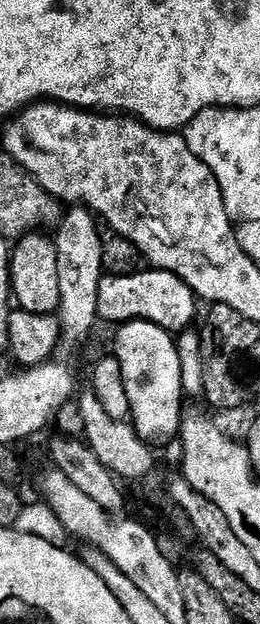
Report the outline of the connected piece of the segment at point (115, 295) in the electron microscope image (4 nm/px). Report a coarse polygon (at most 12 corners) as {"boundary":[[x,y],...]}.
{"boundary":[[145,268],[101,279],[103,323],[194,325],[199,299],[179,276]]}

